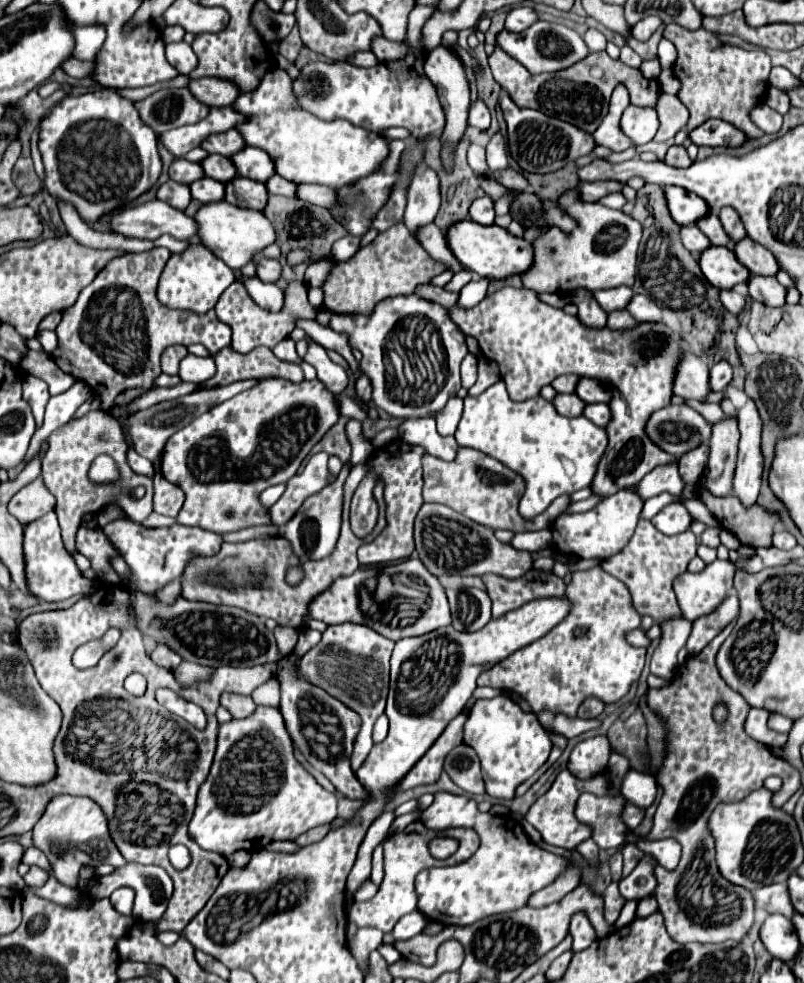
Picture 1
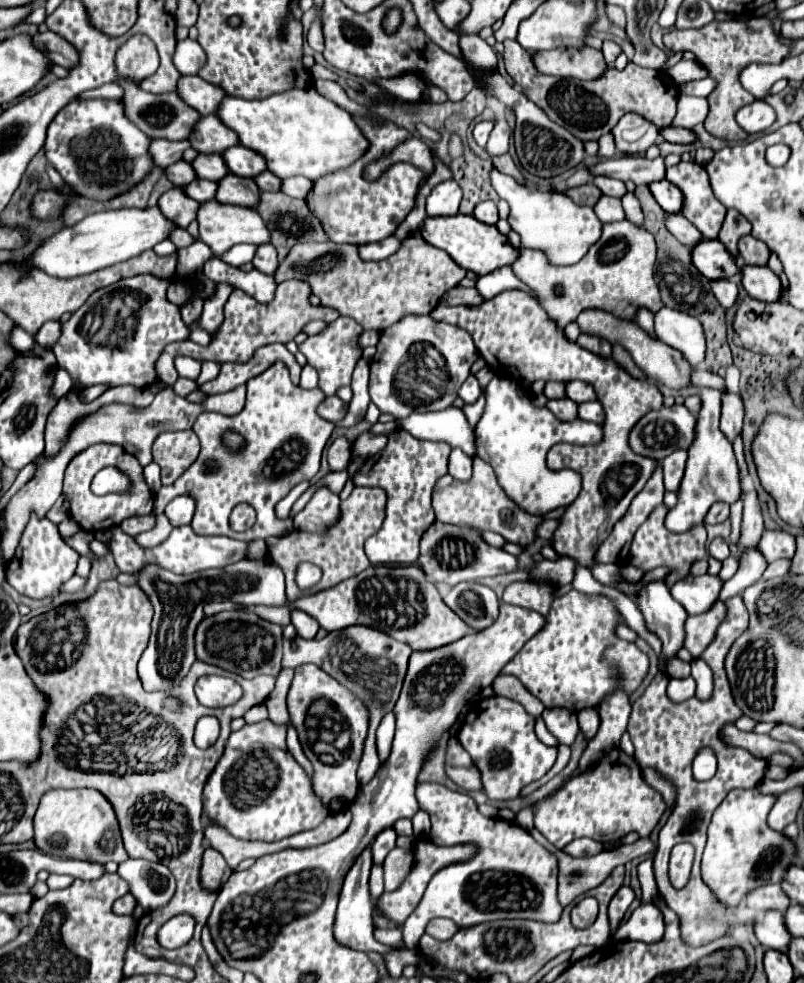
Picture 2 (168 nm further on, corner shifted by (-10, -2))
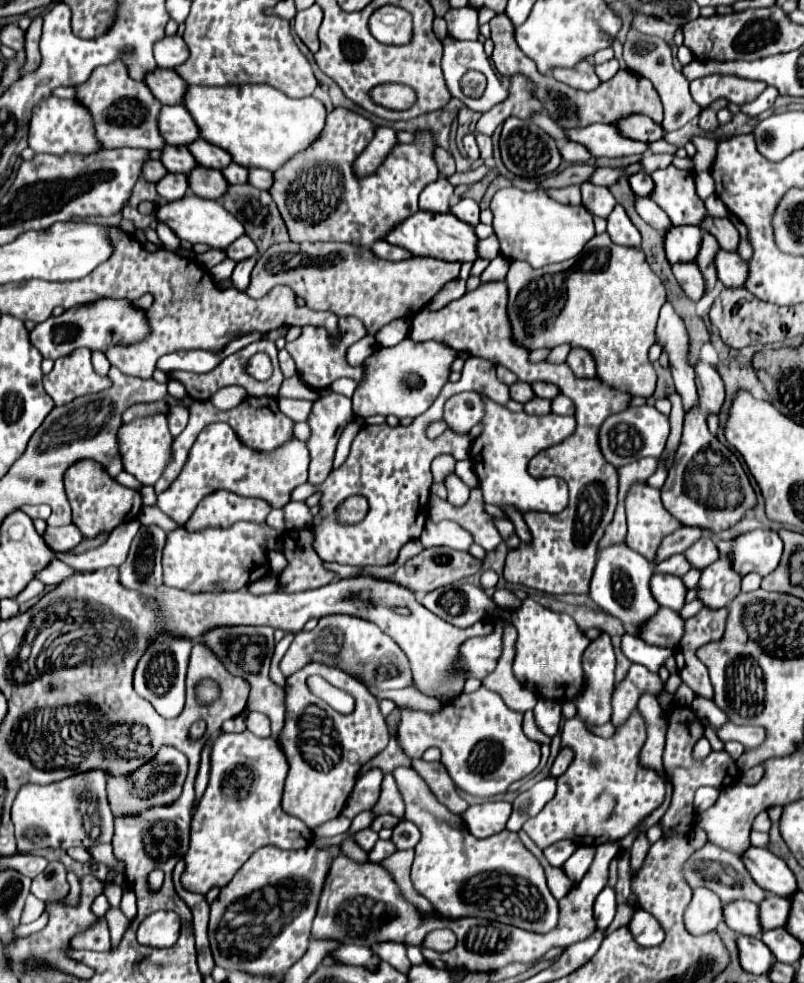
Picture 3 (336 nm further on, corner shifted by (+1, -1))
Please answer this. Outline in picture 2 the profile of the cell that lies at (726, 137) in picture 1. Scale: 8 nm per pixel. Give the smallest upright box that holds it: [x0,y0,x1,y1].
[661,128,697,144]

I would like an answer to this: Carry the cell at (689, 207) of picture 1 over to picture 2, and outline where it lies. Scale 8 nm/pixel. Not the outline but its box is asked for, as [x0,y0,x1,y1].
[649,180,683,214]

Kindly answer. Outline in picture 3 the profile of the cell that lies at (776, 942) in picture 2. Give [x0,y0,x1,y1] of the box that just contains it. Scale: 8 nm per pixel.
[724,901,762,937]

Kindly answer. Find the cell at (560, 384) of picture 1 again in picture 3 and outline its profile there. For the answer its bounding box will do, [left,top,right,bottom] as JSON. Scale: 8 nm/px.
[510,381,534,403]

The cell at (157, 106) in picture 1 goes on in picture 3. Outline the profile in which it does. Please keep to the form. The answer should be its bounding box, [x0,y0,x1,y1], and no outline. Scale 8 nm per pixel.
[76,61,164,149]

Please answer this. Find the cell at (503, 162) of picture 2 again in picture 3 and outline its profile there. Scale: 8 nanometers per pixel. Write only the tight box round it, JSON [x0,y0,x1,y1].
[476,133,492,159]

